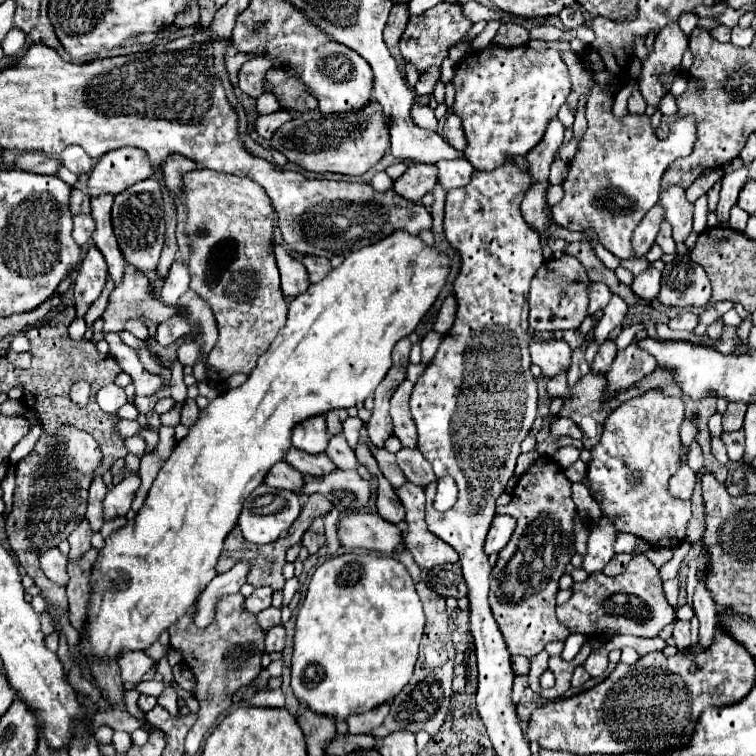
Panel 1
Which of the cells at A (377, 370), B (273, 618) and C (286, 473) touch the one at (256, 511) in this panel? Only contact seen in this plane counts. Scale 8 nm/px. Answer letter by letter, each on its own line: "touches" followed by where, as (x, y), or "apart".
A: touches (245, 500)
B: apart
C: touches (279, 488)

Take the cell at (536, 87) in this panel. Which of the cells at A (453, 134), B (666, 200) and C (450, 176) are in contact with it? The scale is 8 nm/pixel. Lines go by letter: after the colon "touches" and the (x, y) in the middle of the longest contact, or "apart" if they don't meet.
A: touches (462, 129)
B: apart
C: touches (469, 162)

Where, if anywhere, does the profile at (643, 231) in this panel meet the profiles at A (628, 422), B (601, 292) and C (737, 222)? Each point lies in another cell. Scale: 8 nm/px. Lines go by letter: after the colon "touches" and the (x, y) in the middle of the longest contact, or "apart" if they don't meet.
A: apart
B: apart
C: apart

